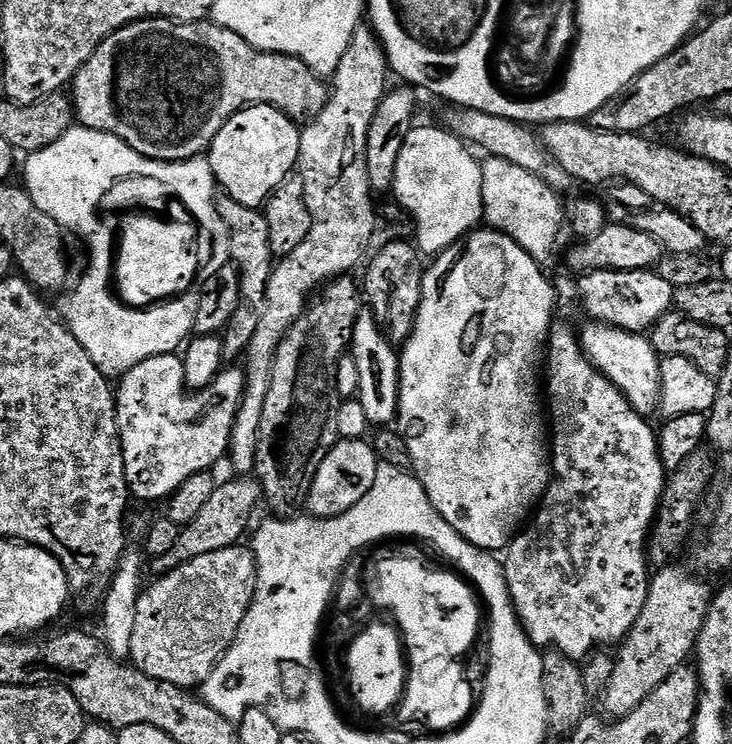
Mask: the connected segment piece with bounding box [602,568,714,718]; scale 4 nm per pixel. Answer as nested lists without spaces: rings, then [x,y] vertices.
[[[664,568],[649,579],[646,606],[615,653],[614,674],[610,674],[610,686],[606,686],[602,697],[609,717],[630,714],[630,710],[641,704],[659,684],[666,682],[674,670],[685,667],[687,656],[689,659],[693,655],[714,592],[708,589],[706,581],[699,580],[704,578],[692,572],[684,568]]]

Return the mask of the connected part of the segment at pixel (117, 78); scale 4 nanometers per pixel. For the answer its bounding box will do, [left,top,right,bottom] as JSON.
[70,18,329,161]

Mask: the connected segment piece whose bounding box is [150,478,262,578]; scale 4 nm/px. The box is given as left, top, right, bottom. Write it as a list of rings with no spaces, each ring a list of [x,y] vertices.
[[[232,478],[217,483],[214,495],[204,503],[202,511],[194,517],[185,528],[180,529],[178,543],[167,554],[151,557],[152,576],[159,578],[172,572],[178,566],[190,562],[194,558],[202,558],[202,554],[214,554],[214,550],[226,550],[235,548],[241,543],[244,531],[253,523],[252,515],[256,507],[262,504],[262,489],[259,479],[256,478]]]

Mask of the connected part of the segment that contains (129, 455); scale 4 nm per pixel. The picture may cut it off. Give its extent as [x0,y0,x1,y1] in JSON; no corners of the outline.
[114,352,245,501]

